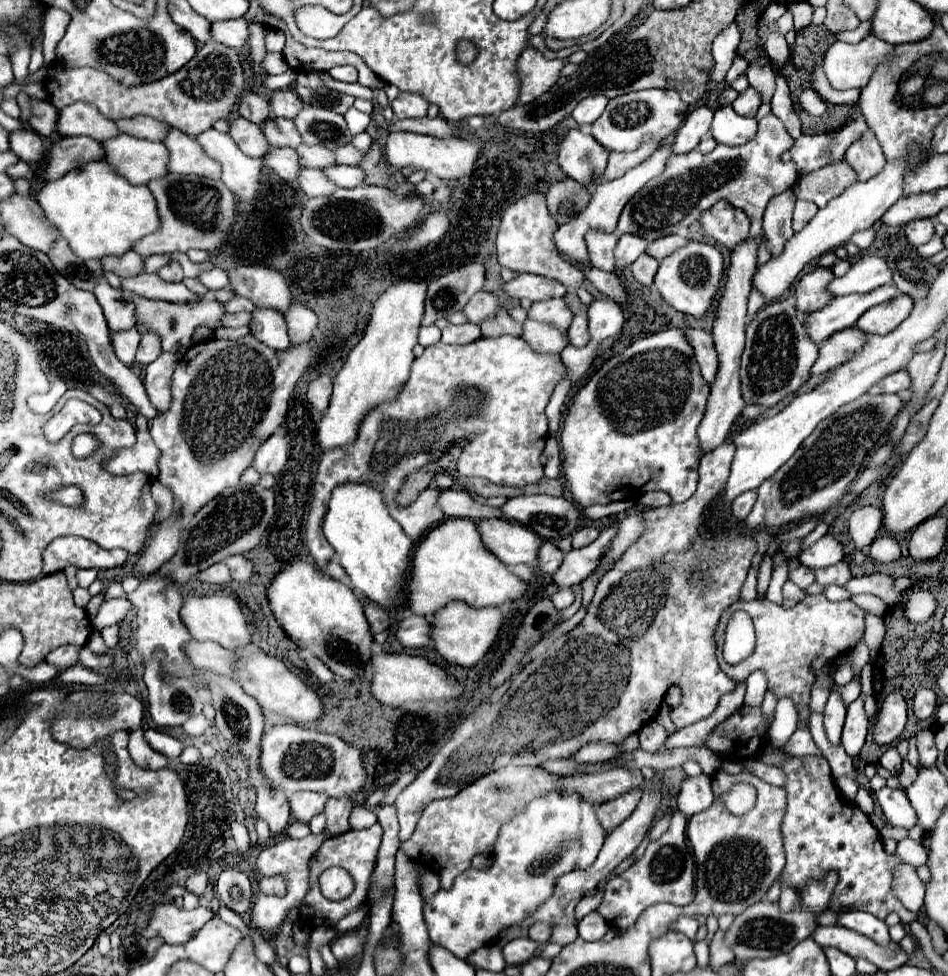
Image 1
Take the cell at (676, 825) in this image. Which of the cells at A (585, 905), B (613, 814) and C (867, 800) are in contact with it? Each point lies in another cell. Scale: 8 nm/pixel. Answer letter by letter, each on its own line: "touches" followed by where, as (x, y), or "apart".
A: touches (603, 895)
B: apart
C: apart

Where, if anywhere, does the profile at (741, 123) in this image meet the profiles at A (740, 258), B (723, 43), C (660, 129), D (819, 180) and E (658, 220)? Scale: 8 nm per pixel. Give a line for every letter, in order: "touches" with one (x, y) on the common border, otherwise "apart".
A: apart
B: apart
C: apart
D: apart
E: touches (744, 142)

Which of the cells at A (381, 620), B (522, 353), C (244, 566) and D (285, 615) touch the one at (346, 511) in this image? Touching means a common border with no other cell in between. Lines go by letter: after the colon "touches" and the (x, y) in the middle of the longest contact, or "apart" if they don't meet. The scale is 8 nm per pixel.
A: touches (378, 604)
B: touches (383, 500)
C: apart
D: touches (353, 589)

